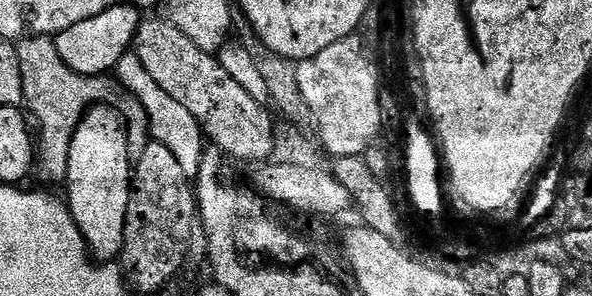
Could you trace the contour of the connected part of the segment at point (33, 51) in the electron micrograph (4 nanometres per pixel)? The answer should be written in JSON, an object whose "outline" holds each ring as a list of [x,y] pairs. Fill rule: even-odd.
{"outline":[[[28,36],[18,42],[17,48],[19,50],[19,66],[23,76],[23,100],[29,113],[29,108],[31,108],[32,114],[30,113],[30,116],[33,121],[33,116],[35,116],[35,121],[39,124],[39,133],[37,129],[37,169],[40,169],[51,181],[66,182],[67,160],[69,159],[69,147],[73,135],[91,106],[114,102],[115,89],[117,90],[116,82],[107,75],[86,77],[69,67],[65,67],[61,55],[57,55],[57,47],[52,38]]]}

